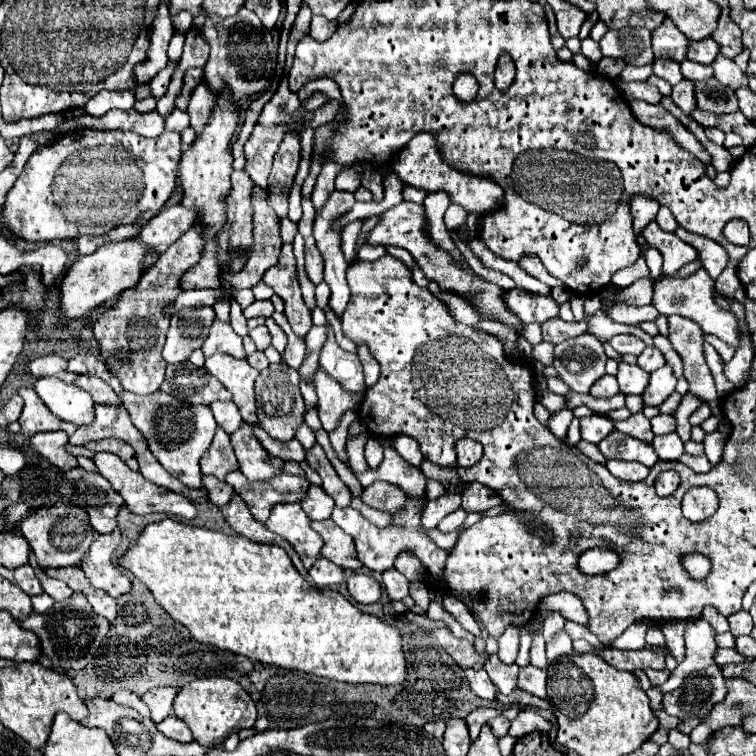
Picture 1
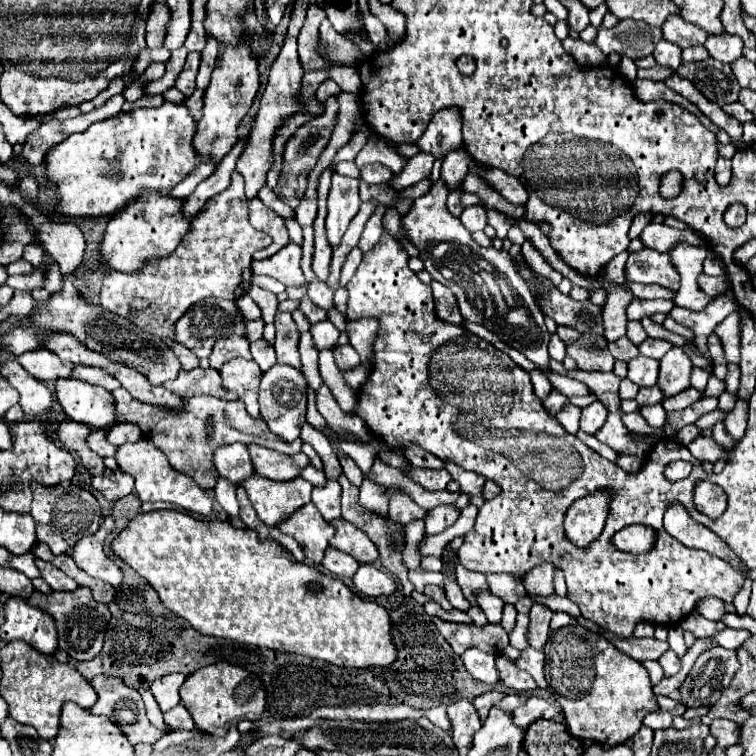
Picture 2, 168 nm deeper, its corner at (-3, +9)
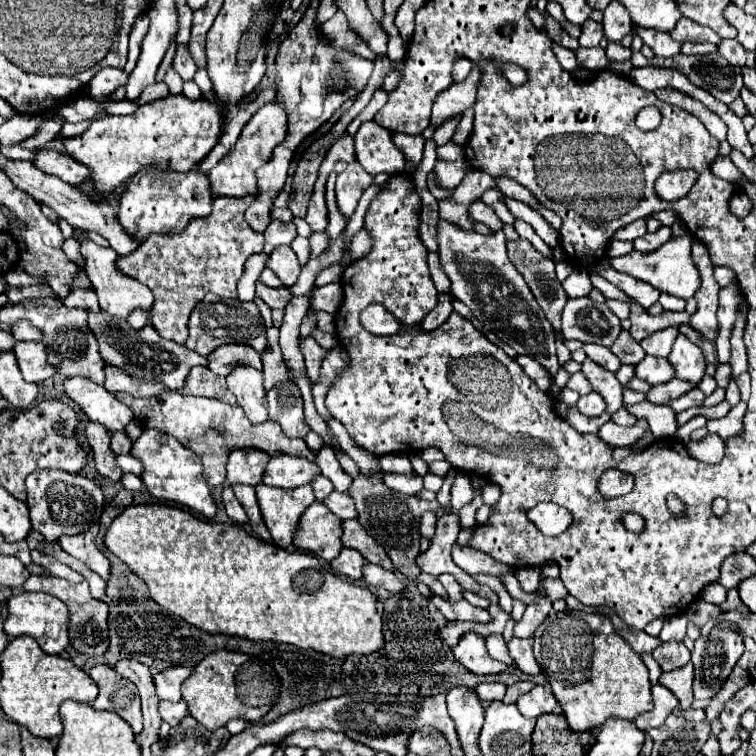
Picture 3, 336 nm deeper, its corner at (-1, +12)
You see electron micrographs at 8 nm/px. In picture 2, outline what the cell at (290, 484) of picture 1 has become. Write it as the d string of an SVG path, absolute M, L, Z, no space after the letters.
M252 475L240 485L246 489L260 521L270 527L278 525L292 511L310 503L312 493L312 485L302 477L290 479L290 483L274 483L270 479L262 479L260 475Z

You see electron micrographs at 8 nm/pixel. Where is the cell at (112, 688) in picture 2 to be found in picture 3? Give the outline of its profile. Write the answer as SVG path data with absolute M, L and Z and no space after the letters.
M104 664L90 668L88 674L92 676L92 680L100 688L100 694L92 702L92 708L116 712L138 734L142 730L142 712L140 712L138 688L128 678L120 676L114 668L104 666Z

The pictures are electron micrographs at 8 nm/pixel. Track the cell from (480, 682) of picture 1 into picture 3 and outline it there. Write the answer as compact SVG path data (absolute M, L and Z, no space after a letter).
M466 632L460 642L452 648L454 658L468 668L470 672L478 674L478 676L486 676L486 674L500 674L504 672L508 666L502 662L496 662L494 658L490 658L484 638L476 632Z

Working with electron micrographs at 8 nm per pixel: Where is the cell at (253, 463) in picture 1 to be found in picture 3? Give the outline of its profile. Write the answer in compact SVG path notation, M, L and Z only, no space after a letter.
M276 456L268 462L264 484L276 488L298 488L310 484L320 468L308 460L292 460L292 456Z

